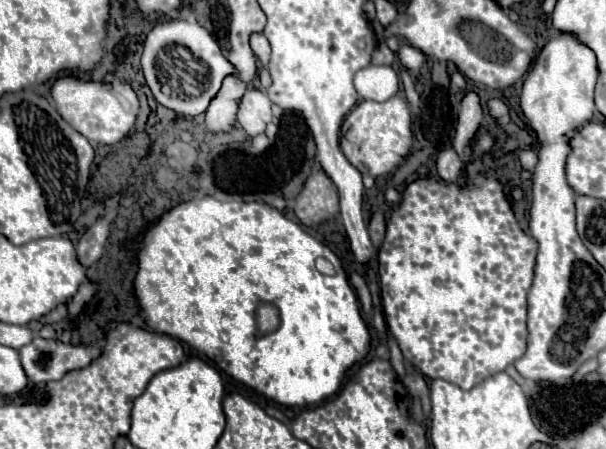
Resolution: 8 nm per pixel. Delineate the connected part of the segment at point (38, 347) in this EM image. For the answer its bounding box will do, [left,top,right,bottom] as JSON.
[19,336,103,384]

